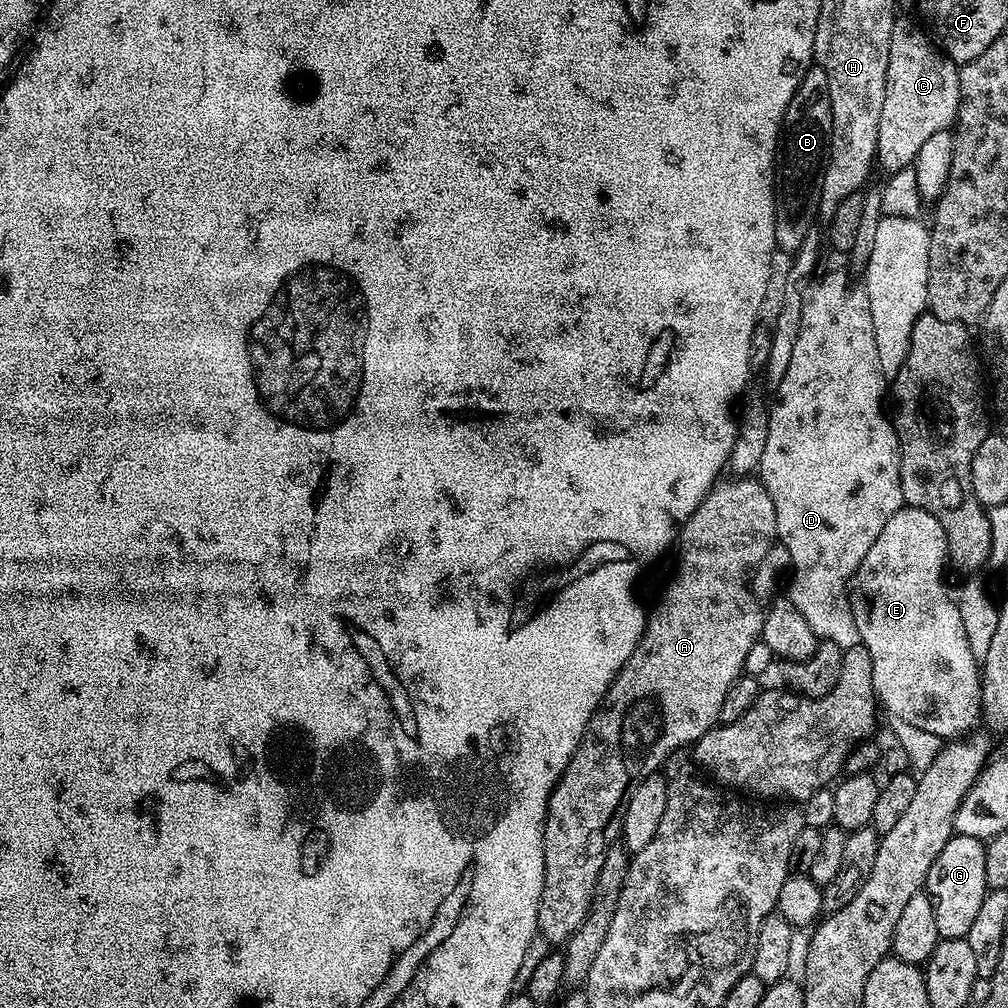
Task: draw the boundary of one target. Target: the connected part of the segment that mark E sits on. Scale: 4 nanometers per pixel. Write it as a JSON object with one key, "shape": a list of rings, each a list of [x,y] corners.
{"shape":[[[905,506],[894,514],[894,518],[890,518],[890,522],[886,522],[882,534],[878,534],[874,546],[870,546],[866,558],[856,568],[850,595],[852,598],[854,622],[858,626],[860,643],[863,644],[865,650],[870,654],[876,699],[882,705],[883,711],[885,708],[890,715],[896,716],[892,718],[895,718],[909,729],[915,730],[917,728],[918,731],[929,732],[932,736],[948,736],[944,738],[964,738],[971,733],[968,731],[976,723],[979,725],[982,720],[980,710],[980,668],[975,662],[974,655],[971,654],[970,642],[967,641],[966,631],[963,629],[962,618],[959,617],[959,611],[956,609],[955,599],[950,595],[950,588],[948,592],[943,578],[940,577],[944,572],[944,556],[946,557],[947,552],[948,539],[938,522],[938,518],[934,518],[929,512],[924,511],[923,508],[909,508]]]}

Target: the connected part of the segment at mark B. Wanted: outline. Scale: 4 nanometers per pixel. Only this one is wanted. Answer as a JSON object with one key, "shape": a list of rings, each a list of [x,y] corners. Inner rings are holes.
{"shape":[[[813,66],[802,78],[794,98],[790,98],[776,149],[774,238],[781,253],[795,254],[820,216],[822,178],[826,178],[826,166],[830,162],[831,141],[830,82],[826,78],[826,70]]]}

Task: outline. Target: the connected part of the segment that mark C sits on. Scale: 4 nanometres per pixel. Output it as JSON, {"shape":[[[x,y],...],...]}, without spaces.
{"shape":[[[898,16],[894,22],[893,29],[890,30],[890,55],[886,72],[886,97],[883,99],[882,113],[878,126],[878,146],[876,147],[877,165],[879,167],[881,165],[884,169],[886,169],[886,172],[890,174],[893,172],[900,172],[902,169],[911,167],[915,163],[916,156],[922,148],[923,143],[925,143],[931,135],[938,132],[949,131],[949,129],[955,125],[956,115],[960,109],[961,86],[959,67],[939,50],[939,47],[929,36],[929,33],[915,19],[913,20],[914,21],[904,18],[904,16]]]}

